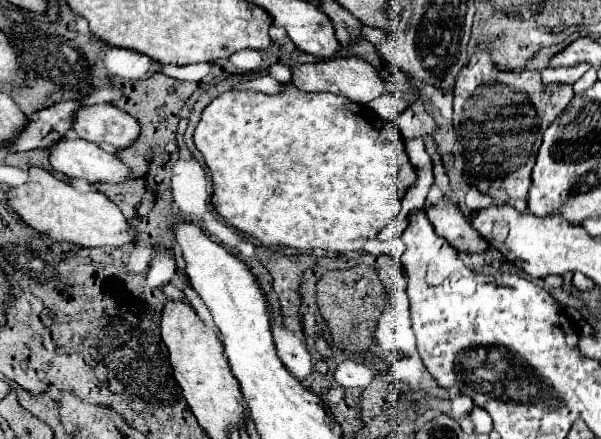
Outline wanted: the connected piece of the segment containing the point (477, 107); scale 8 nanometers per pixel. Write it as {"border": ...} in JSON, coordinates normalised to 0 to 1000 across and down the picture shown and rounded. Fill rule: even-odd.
{"border":[[[797,107],[757,185],[754,289],[760,303],[770,303],[764,326],[770,330],[767,358],[774,371],[774,399],[787,426],[814,444],[830,467],[857,453],[877,453],[884,431],[884,385],[903,317],[900,298],[910,298],[917,276],[943,248],[953,221],[950,194],[903,198],[897,153],[900,134],[887,134],[870,157],[834,162],[817,148],[814,125]]]}

